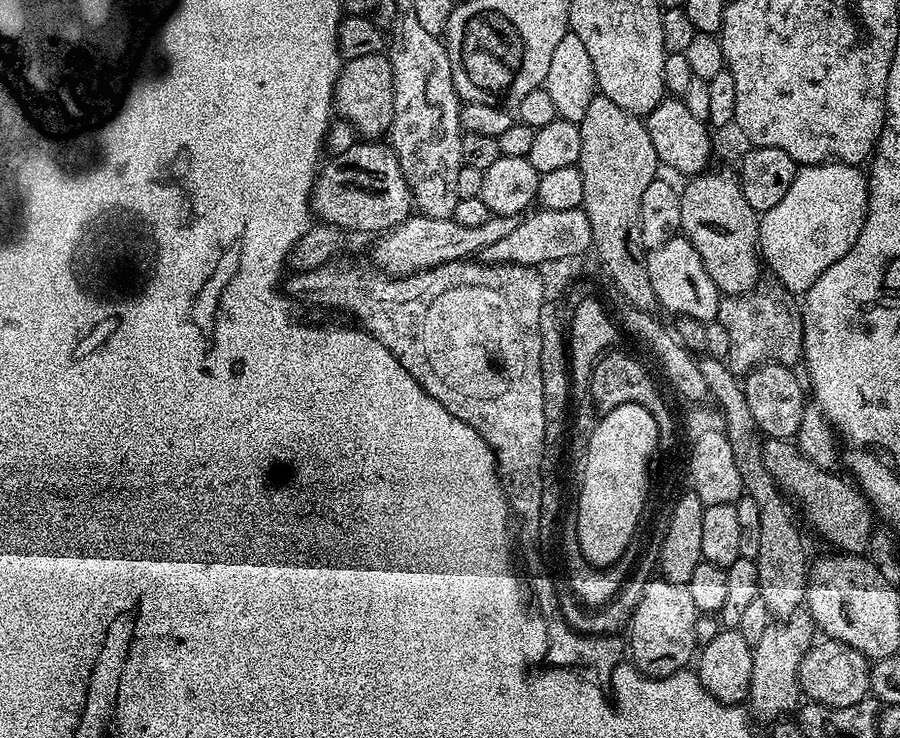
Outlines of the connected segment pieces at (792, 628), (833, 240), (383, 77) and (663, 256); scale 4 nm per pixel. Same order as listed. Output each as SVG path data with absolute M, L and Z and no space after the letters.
M804 610L766 626L762 638L752 649L752 673L746 701L751 715L757 721L775 722L801 703L800 663L811 650L817 632L812 617Z
M829 162L827 164L805 164L799 169L794 178L794 182L790 182L790 190L786 190L786 198L782 198L782 202L778 202L778 206L774 206L774 210L763 213L760 216L760 238L758 241L758 251L762 257L763 263L772 267L775 279L783 287L793 294L803 294L810 290L810 286L814 286L814 282L818 282L818 278L822 278L822 270L830 270L830 266L834 266L834 262L838 262L838 258L842 258L842 254L851 252L854 242L859 238L860 231L864 225L864 215L868 212L868 177L855 164L841 164L839 162Z
M385 53L351 57L342 67L333 89L335 111L358 125L360 133L374 140L387 133L393 118L393 68Z
M677 234L670 237L665 244L651 249L644 261L646 274L650 274L650 286L654 286L657 305L668 312L673 312L673 317L689 316L705 322L716 320L720 309L722 294L702 266L702 258L698 250L689 242L687 236Z

